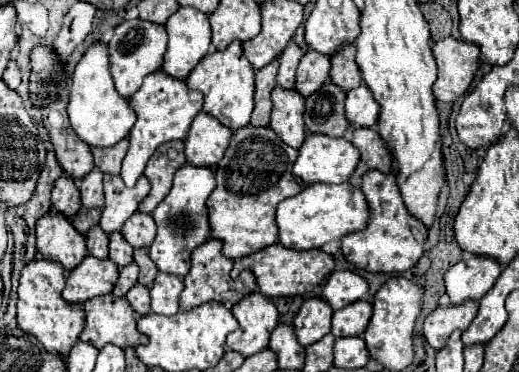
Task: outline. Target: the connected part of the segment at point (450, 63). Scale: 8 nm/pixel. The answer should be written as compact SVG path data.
M446 38L440 40L432 46L436 64L438 64L438 80L434 84L434 96L440 102L454 102L456 98L460 98L462 94L466 94L466 90L470 88L470 82L474 80L474 74L478 70L478 58L480 58L480 48L462 40L454 40L454 38Z

